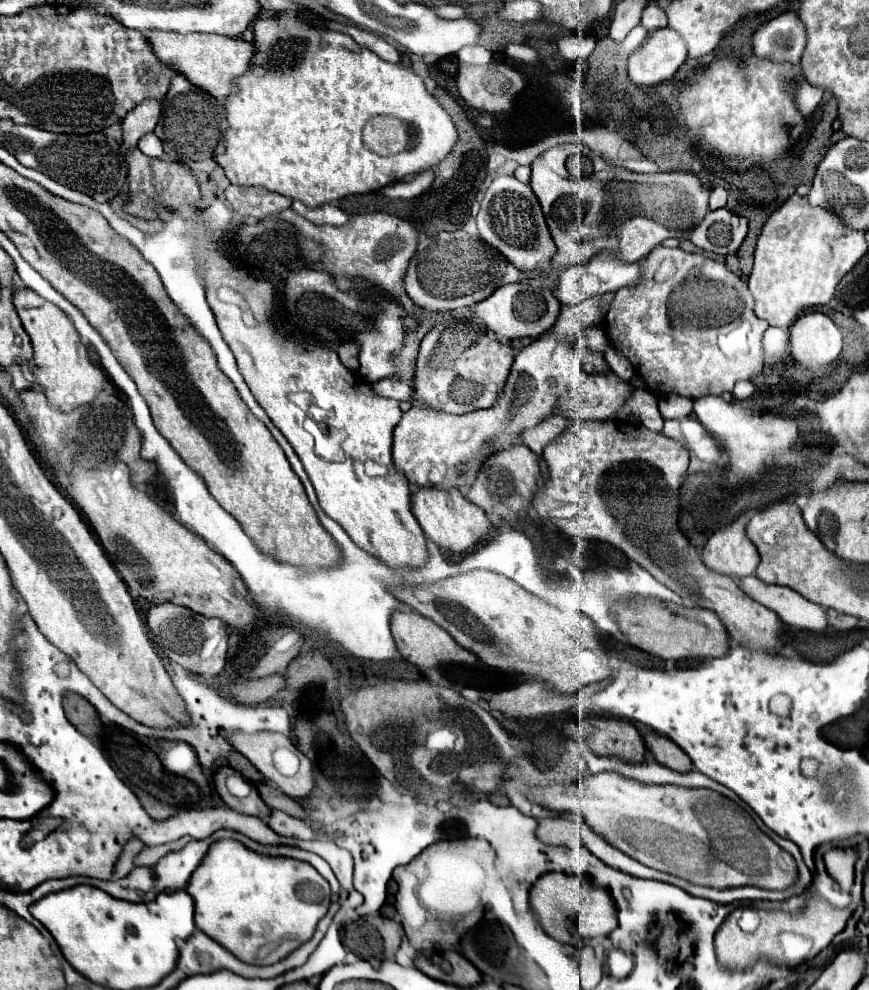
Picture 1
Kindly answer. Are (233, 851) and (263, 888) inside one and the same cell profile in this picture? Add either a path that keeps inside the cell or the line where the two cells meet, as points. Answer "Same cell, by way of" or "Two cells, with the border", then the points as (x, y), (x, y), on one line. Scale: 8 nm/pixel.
Same cell, by way of (260, 872)

